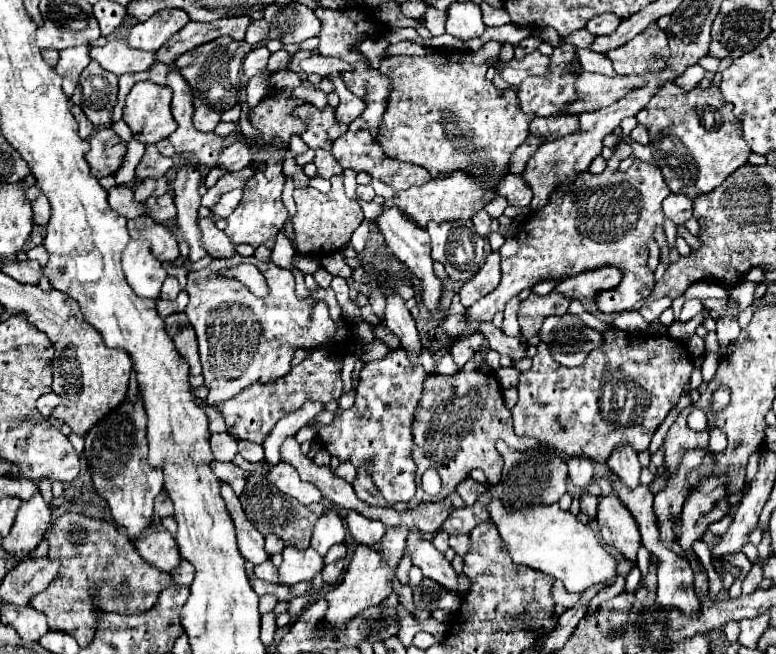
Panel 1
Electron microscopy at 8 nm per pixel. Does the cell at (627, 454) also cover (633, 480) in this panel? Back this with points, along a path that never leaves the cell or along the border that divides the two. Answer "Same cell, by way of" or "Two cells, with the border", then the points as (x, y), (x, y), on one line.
Same cell, by way of (632, 466)

